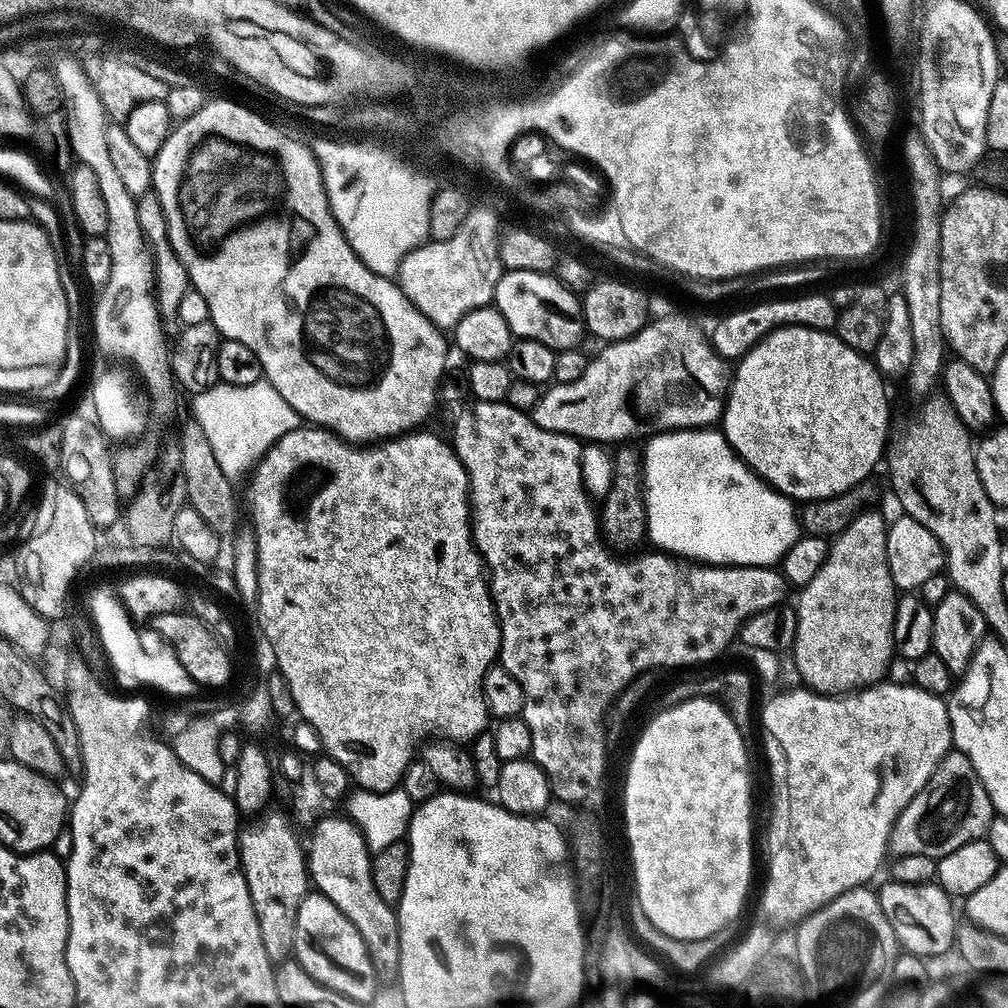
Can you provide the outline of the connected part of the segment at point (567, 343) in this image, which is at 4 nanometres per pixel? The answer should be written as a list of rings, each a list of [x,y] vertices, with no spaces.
[[[505,271],[496,283],[494,307],[506,318],[513,337],[522,340],[537,340],[559,350],[577,347],[586,336],[581,297],[546,272]]]

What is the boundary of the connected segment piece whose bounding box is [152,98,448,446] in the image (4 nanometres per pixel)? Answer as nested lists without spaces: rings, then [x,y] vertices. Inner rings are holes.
[[[223,98],[224,100],[209,99],[200,110],[194,114],[190,114],[190,118],[179,121],[169,132],[166,142],[162,142],[162,150],[158,150],[158,154],[152,160],[152,192],[158,198],[158,202],[164,211],[166,218],[166,226],[168,227],[168,237],[170,238],[170,246],[174,250],[174,254],[182,262],[182,266],[188,271],[188,278],[191,287],[206,300],[206,306],[209,307],[208,319],[212,321],[212,325],[219,330],[221,337],[225,340],[233,340],[234,342],[242,342],[245,346],[250,346],[250,350],[254,350],[254,354],[258,354],[258,362],[262,362],[262,370],[264,371],[264,379],[273,384],[274,389],[278,390],[282,397],[294,408],[300,415],[301,421],[307,422],[312,426],[327,428],[329,432],[334,432],[357,446],[367,445],[369,442],[383,442],[398,436],[405,435],[413,430],[419,429],[420,424],[432,412],[432,407],[438,404],[438,393],[442,379],[446,376],[444,367],[448,364],[448,344],[444,341],[445,333],[437,328],[435,324],[430,323],[425,316],[417,308],[412,305],[410,298],[404,296],[404,291],[400,289],[399,283],[395,279],[387,276],[379,276],[371,272],[364,263],[358,258],[358,254],[354,254],[354,250],[350,246],[350,242],[346,242],[344,231],[338,226],[338,222],[334,218],[334,214],[330,210],[330,202],[326,186],[324,185],[323,170],[320,168],[320,162],[316,159],[315,151],[311,147],[307,148],[302,141],[296,136],[291,136],[291,131],[285,130],[281,125],[274,124],[270,120],[265,120],[258,113],[253,112],[250,108],[245,108],[242,104],[237,104],[231,98]]]

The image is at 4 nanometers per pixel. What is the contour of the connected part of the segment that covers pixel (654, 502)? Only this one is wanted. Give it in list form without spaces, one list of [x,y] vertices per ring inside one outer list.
[[[712,426],[707,428],[682,428],[674,432],[657,432],[648,442],[648,446],[644,446],[642,450],[644,458],[644,501],[648,511],[646,536],[649,541],[653,540],[656,543],[653,545],[659,551],[701,564],[714,564],[717,566],[776,566],[783,561],[784,556],[790,550],[790,546],[794,546],[794,542],[800,539],[802,529],[798,519],[797,505],[789,500],[788,497],[782,495],[781,492],[776,491],[775,488],[769,488],[767,482],[760,479],[736,455],[736,451],[729,446],[723,431],[717,430]]]

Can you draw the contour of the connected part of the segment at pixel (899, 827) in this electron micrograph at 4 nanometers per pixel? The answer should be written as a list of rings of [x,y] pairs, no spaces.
[[[953,750],[932,776],[930,787],[919,792],[900,813],[892,828],[890,848],[896,856],[926,854],[939,858],[966,846],[966,842],[981,839],[993,819],[992,799],[986,786],[982,786],[970,758]]]

